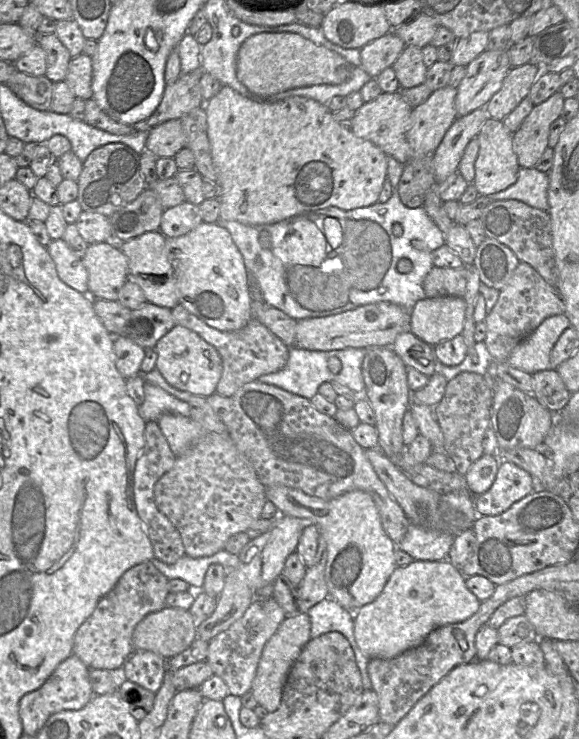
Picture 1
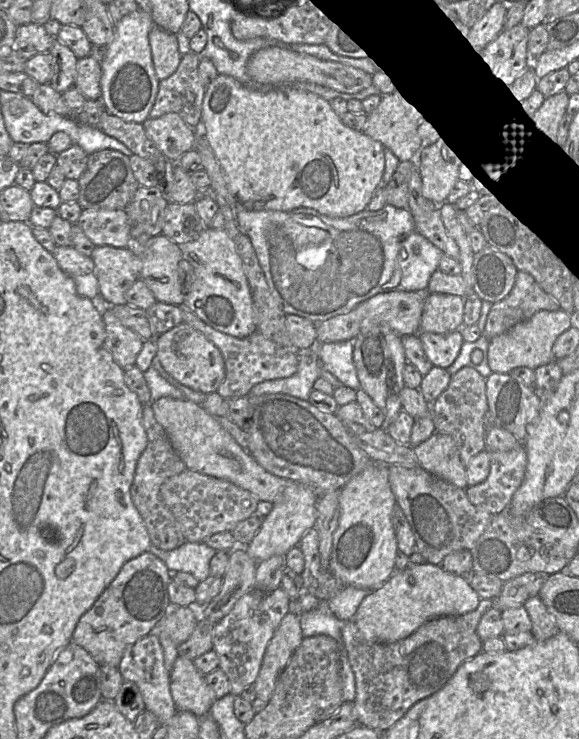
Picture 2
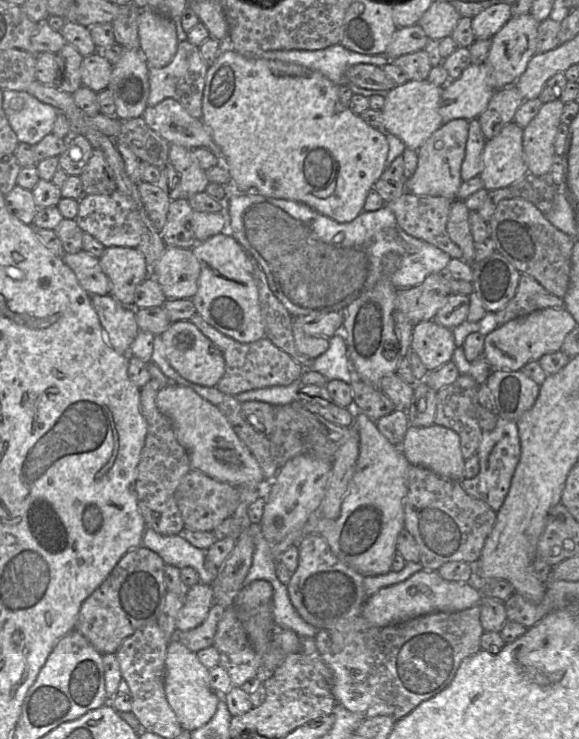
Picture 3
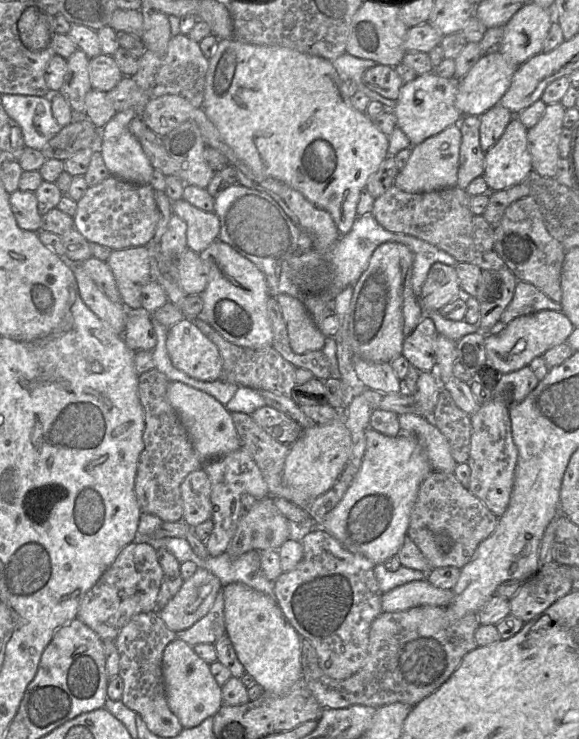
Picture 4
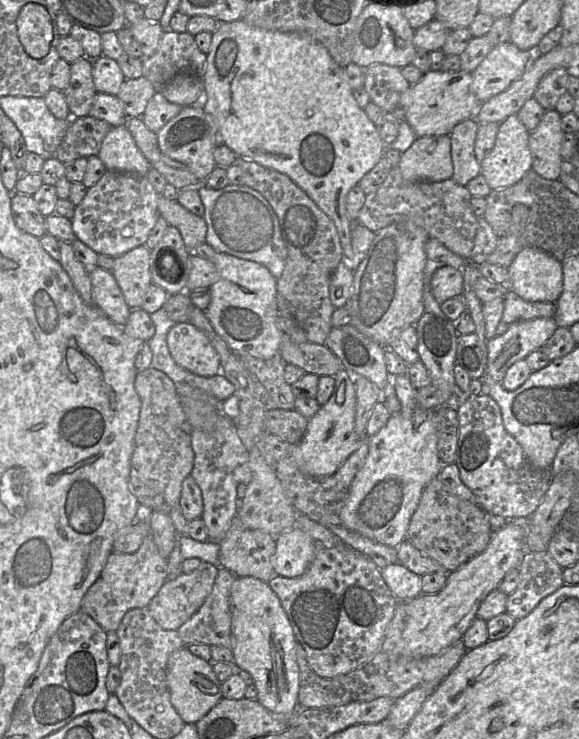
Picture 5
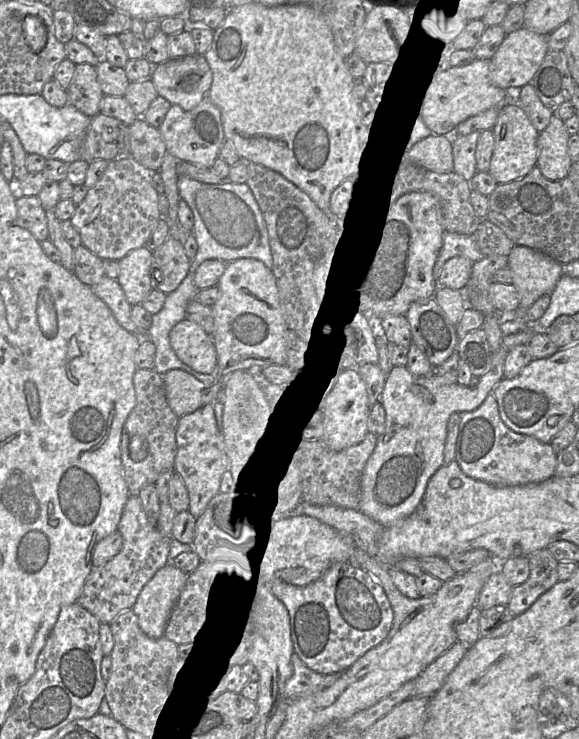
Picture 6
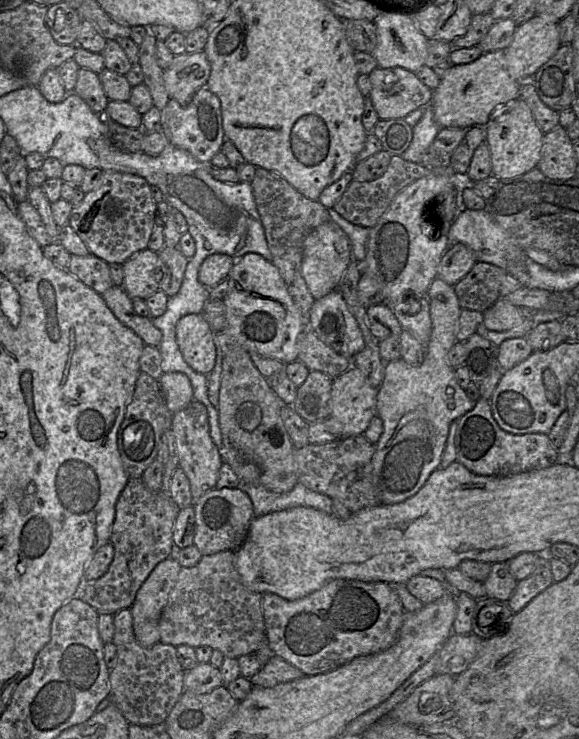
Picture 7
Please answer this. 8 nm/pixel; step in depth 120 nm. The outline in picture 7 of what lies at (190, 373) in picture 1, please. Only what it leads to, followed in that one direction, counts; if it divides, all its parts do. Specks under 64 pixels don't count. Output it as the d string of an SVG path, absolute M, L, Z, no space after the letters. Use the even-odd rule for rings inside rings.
M188 314L176 325L176 338L185 361L195 371L207 375L216 362L215 334L202 314Z

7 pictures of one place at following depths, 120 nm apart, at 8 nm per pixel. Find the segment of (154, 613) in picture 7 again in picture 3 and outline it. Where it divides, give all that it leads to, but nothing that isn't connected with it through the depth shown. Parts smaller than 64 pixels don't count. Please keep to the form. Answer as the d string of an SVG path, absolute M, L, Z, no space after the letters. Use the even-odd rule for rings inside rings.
M199 582L189 587L176 619L176 629L186 631L200 625L207 617L214 603L211 584Z

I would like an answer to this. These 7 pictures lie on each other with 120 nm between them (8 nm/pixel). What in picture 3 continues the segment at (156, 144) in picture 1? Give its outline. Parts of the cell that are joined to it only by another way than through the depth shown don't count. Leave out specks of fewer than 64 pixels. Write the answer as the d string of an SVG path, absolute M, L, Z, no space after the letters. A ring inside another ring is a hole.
M166 98L155 106L147 107L143 114L146 124L166 139L188 149L204 147L223 162L220 148L201 119L191 116L175 99Z

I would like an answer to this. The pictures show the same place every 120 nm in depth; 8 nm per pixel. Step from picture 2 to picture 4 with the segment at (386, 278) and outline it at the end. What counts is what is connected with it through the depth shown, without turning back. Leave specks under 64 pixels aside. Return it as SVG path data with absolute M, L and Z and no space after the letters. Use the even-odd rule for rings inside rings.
M229 185L214 198L214 213L218 216L218 239L254 263L265 275L270 294L288 294L302 299L306 295L329 293L336 297L346 287L354 286L367 269L374 250L385 242L407 246L414 255L412 287L418 297L428 272L435 263L455 267L458 261L433 244L416 237L383 228L370 214L358 216L351 230L341 235L329 254L320 254L312 237L297 227L279 203L267 192ZM367 239L368 243L362 244Z

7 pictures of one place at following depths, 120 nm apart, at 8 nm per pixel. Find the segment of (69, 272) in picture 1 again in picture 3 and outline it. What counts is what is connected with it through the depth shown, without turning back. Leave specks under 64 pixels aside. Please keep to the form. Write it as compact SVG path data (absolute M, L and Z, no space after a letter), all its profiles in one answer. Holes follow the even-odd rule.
M81 250L78 253L65 253L61 259L74 272L79 284L90 295L108 295L110 292L110 280L104 273L99 258Z

